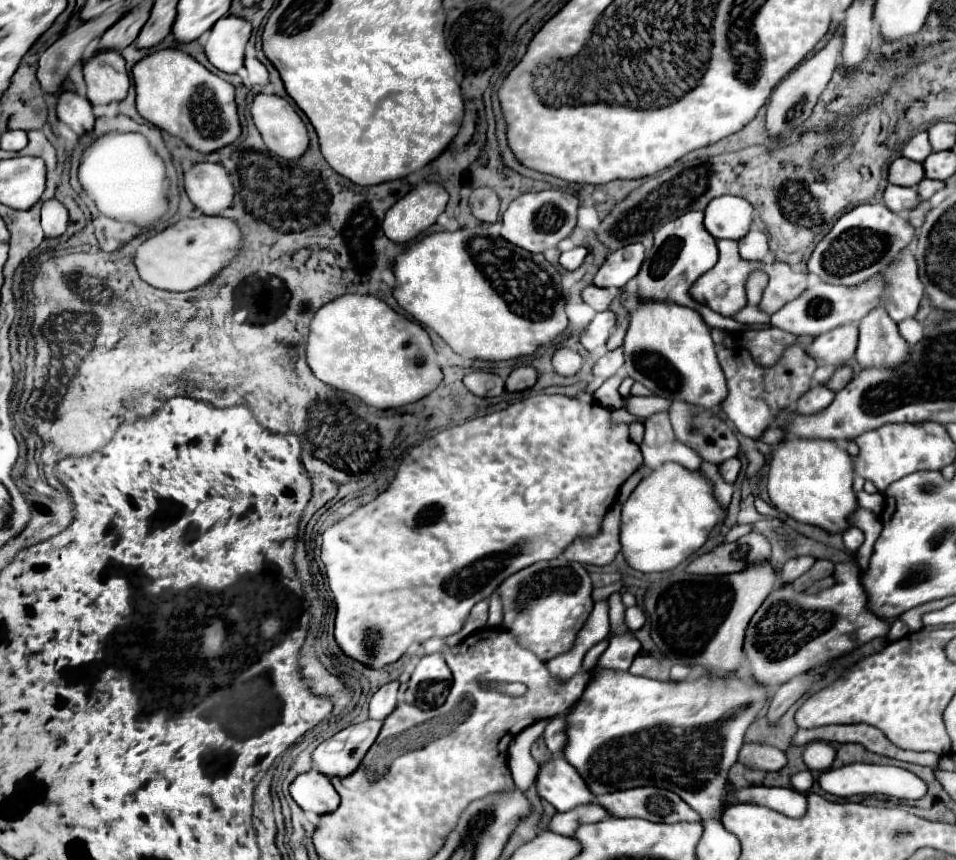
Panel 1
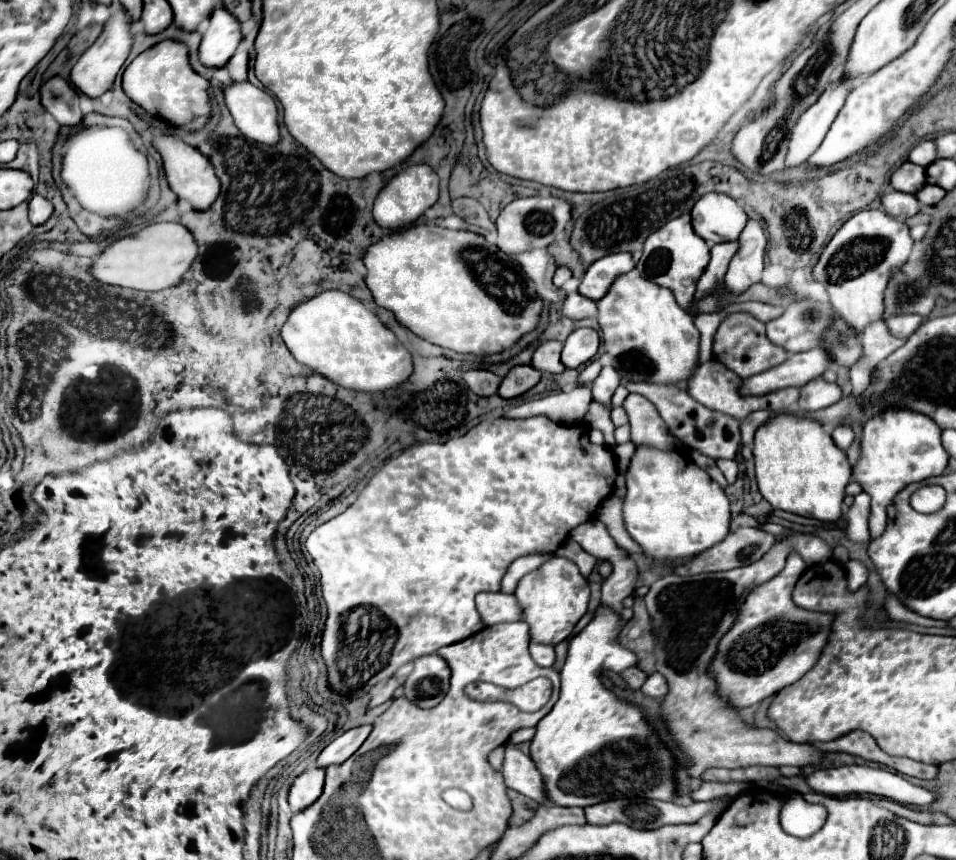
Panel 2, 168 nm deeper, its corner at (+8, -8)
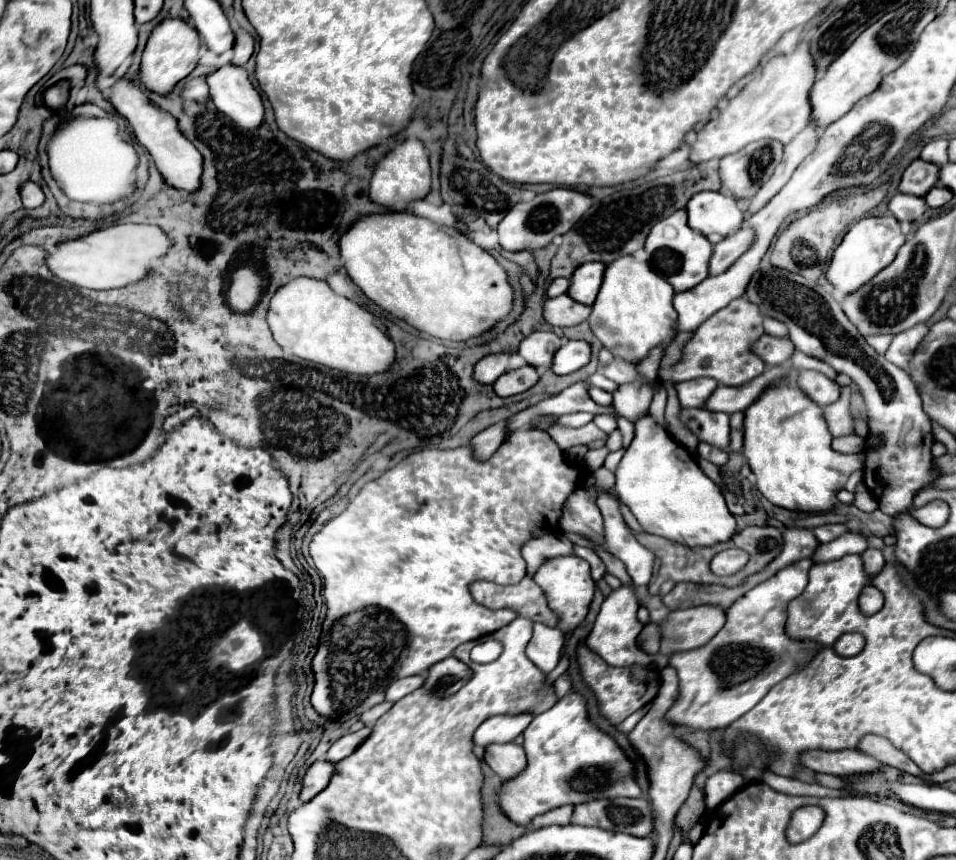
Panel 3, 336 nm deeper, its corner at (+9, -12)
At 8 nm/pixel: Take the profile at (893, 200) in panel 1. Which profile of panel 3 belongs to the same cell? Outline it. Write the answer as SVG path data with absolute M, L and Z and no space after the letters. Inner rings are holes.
M897 193L889 201L889 213L893 213L899 221L917 221L927 209L923 197L913 197L907 193Z

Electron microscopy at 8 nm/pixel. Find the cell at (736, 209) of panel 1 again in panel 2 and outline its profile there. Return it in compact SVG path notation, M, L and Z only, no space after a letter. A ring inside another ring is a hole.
M708 193L692 209L692 227L706 243L736 241L746 221L742 205L724 193Z

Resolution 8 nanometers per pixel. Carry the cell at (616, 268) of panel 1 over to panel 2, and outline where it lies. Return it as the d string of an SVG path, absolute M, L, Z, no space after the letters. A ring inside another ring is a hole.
M614 253L614 255L602 257L586 269L586 275L582 277L578 291L588 299L598 301L608 293L610 285L620 275L624 275L632 269L634 269L634 261L632 261L630 253Z

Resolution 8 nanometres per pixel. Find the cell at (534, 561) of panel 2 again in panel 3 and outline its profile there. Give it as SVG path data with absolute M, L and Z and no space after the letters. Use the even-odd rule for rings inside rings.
M543 535L537 539L529 539L529 543L523 545L521 553L527 561L527 573L535 573L545 559L559 557L559 555L573 555L575 543L569 543L565 535Z

